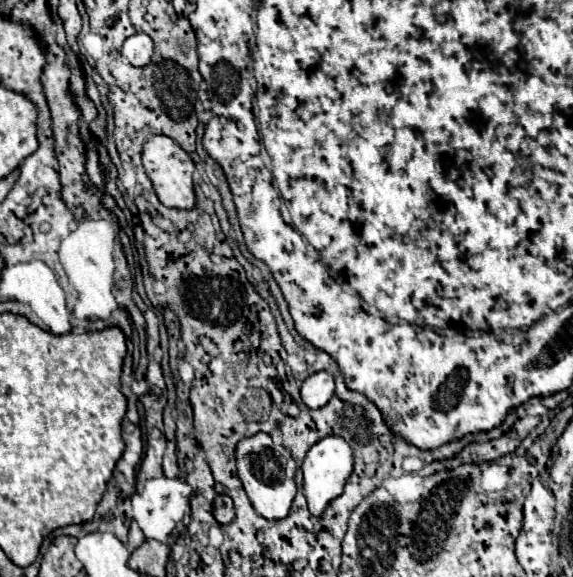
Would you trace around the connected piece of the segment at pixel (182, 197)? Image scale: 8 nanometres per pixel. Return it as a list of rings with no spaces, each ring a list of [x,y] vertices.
[[[154,135],[150,141],[146,141],[142,149],[142,163],[148,177],[154,183],[154,191],[162,205],[174,207],[174,209],[186,209],[186,211],[196,207],[196,193],[194,193],[194,183],[192,183],[194,161],[180,145],[176,145],[170,137]]]

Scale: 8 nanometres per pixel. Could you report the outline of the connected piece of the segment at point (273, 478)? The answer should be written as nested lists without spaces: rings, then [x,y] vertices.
[[[258,433],[256,437],[248,437],[248,439],[240,441],[240,445],[236,449],[236,467],[238,467],[238,477],[244,485],[256,513],[268,521],[286,519],[290,513],[294,495],[296,495],[296,481],[294,481],[296,463],[290,457],[290,451],[286,447],[274,443],[268,435]]]

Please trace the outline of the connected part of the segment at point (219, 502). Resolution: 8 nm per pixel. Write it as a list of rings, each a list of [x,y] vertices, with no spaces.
[[[216,495],[214,517],[220,525],[228,525],[234,521],[234,505],[232,505],[232,499],[228,495]]]

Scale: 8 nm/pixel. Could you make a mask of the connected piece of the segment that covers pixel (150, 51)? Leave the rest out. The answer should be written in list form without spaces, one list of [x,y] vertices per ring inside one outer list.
[[[136,33],[134,37],[126,39],[122,45],[122,55],[134,65],[134,67],[144,67],[150,63],[154,55],[154,43],[146,33]]]

